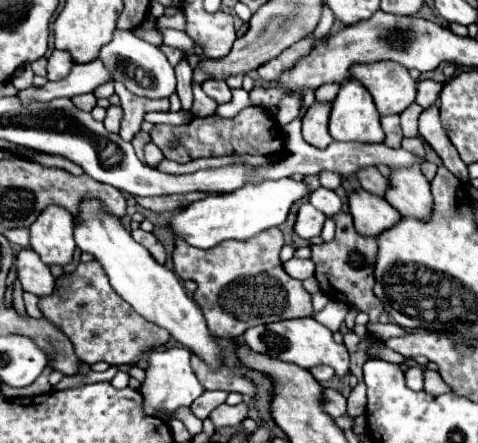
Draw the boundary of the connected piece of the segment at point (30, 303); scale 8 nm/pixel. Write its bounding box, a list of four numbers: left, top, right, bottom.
[23,293,41,317]

